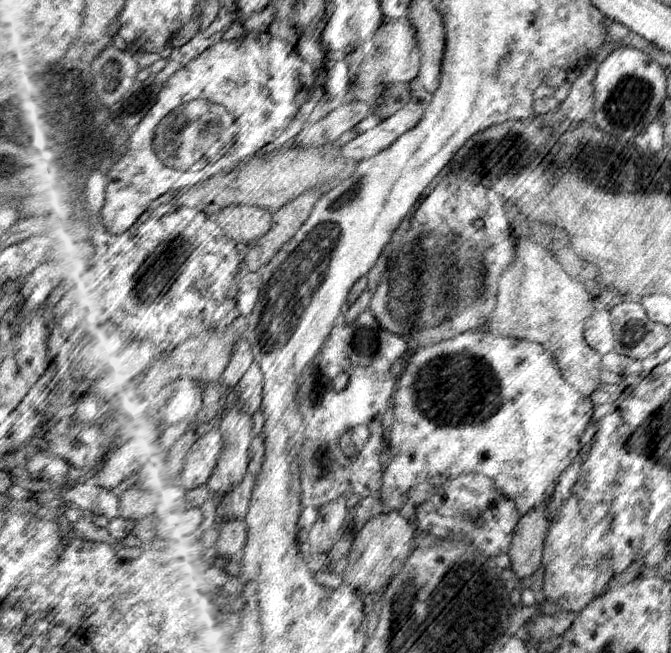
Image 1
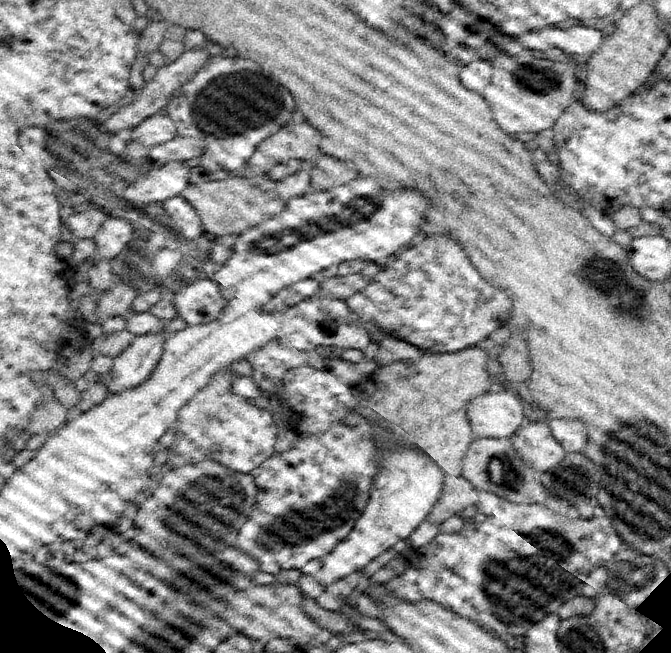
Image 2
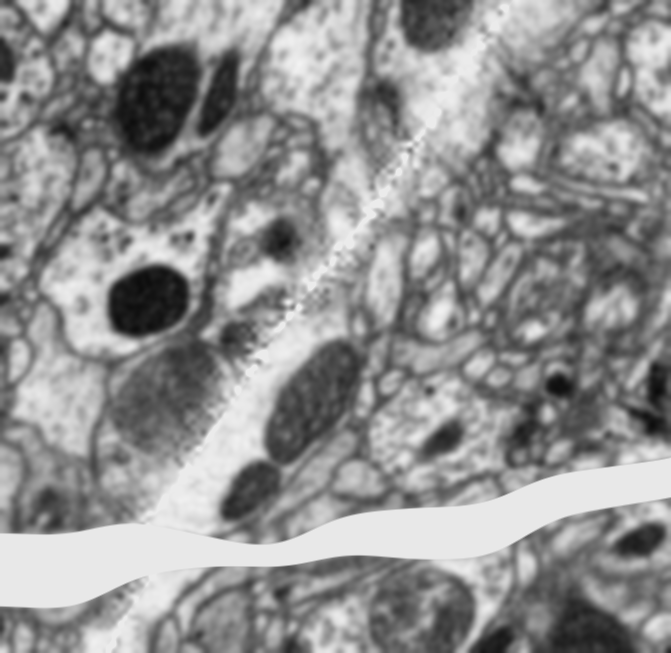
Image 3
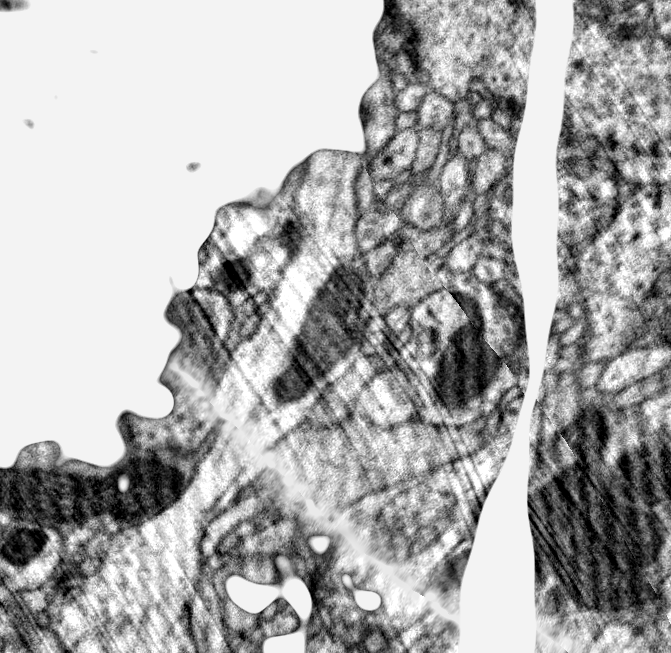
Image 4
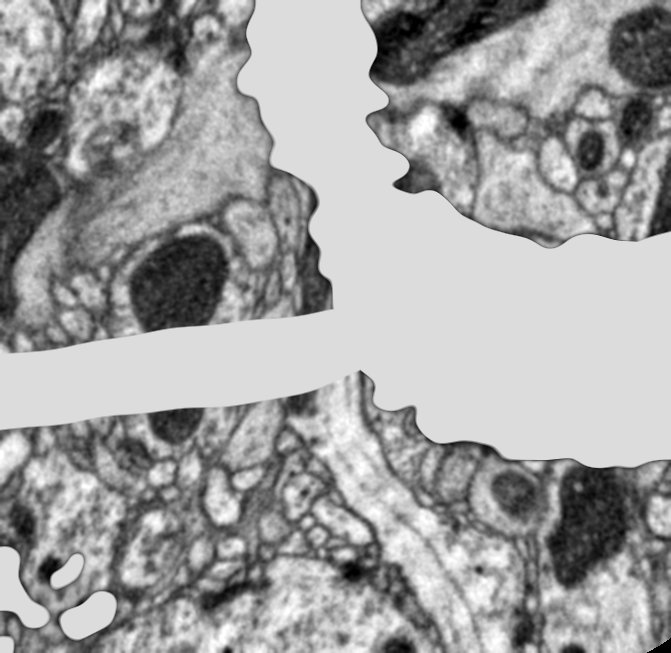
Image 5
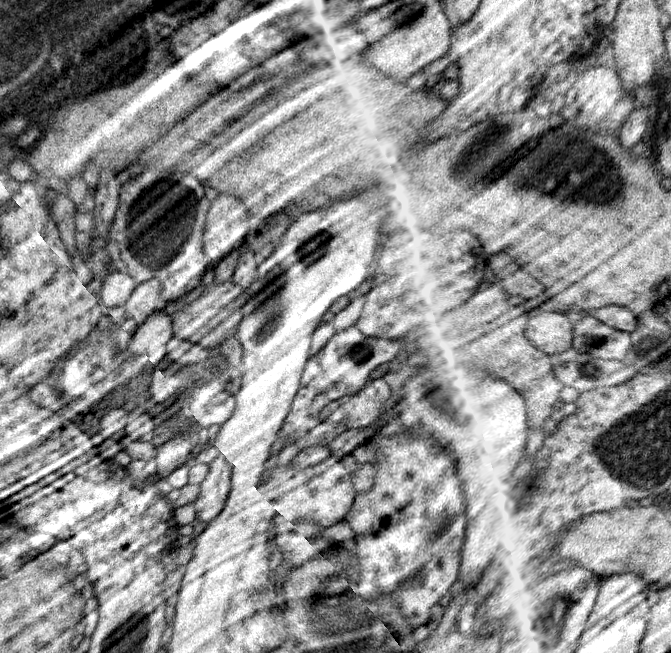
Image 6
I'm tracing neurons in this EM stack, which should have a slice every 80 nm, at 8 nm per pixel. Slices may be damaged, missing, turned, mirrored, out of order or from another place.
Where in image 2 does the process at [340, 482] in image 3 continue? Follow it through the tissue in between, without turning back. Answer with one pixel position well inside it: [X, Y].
[299, 140]

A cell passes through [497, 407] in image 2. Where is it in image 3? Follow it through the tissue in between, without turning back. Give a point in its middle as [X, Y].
[20, 356]

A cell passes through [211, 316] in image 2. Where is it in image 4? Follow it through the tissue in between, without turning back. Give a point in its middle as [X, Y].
[399, 155]

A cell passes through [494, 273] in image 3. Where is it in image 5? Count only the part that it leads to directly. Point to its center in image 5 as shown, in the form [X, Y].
[199, 557]

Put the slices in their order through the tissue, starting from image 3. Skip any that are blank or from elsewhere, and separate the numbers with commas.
3, 1, 4, 5, 6, 2

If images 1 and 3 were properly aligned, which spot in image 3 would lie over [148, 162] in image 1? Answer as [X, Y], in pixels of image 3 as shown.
[471, 584]

